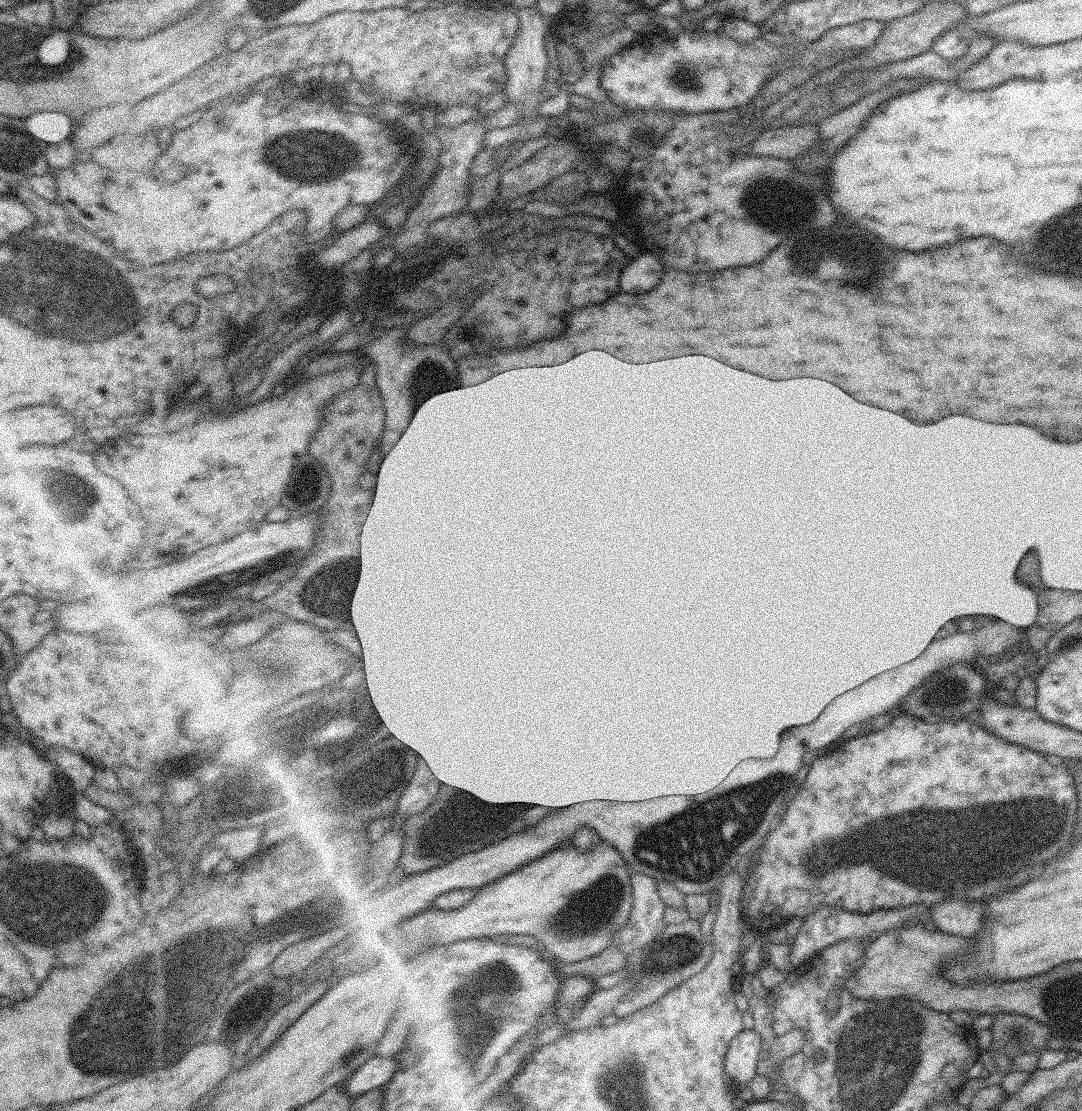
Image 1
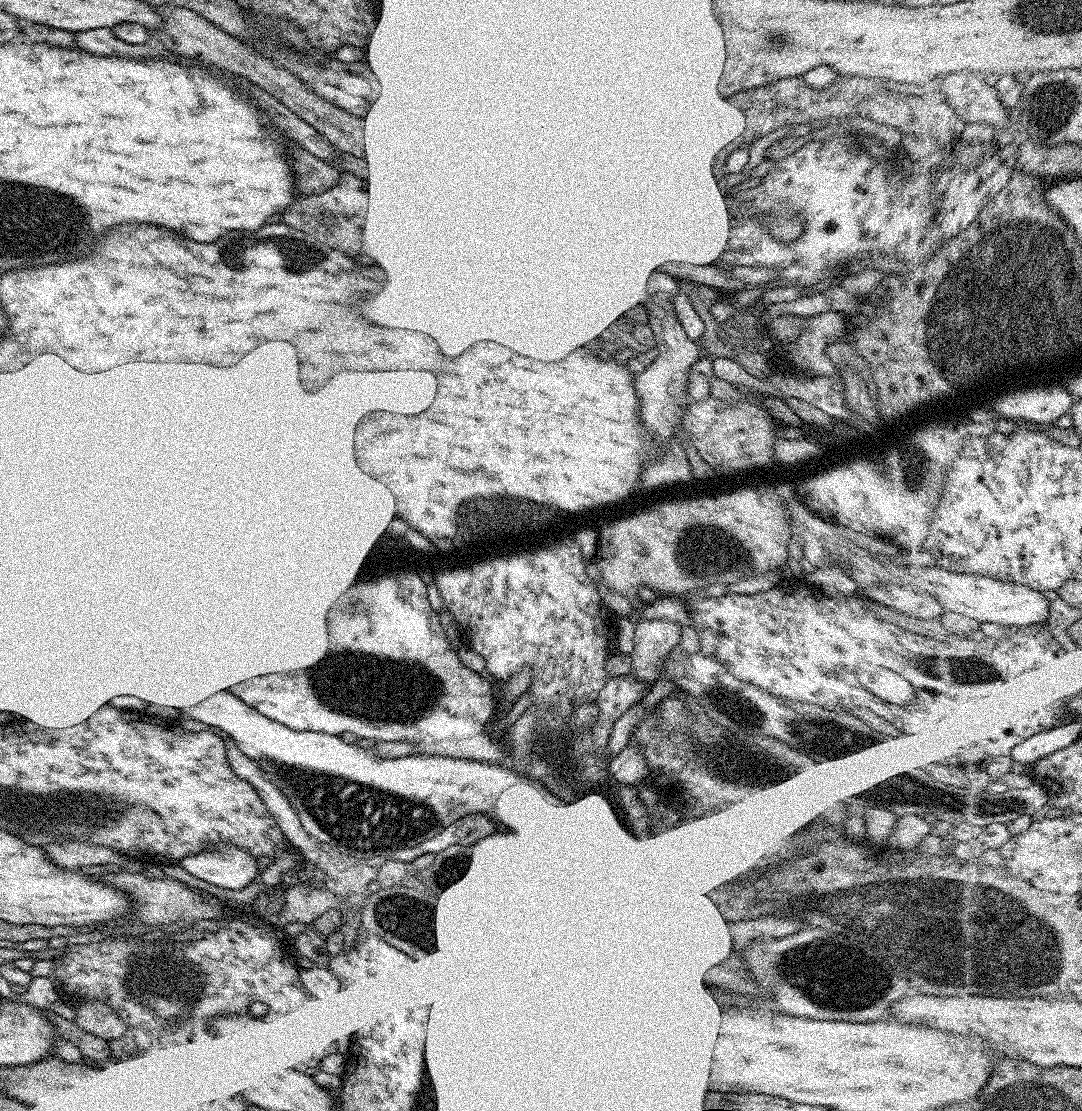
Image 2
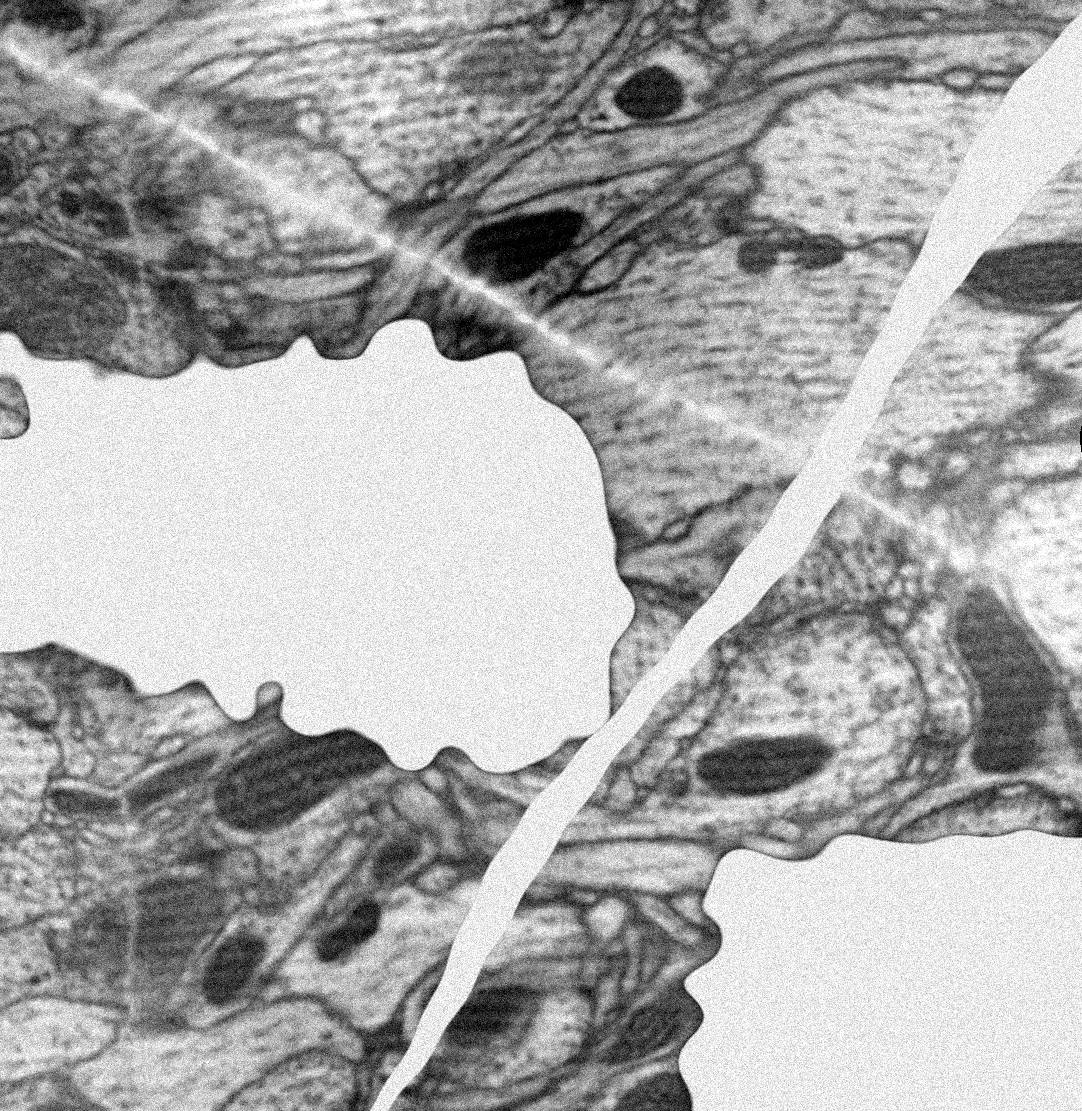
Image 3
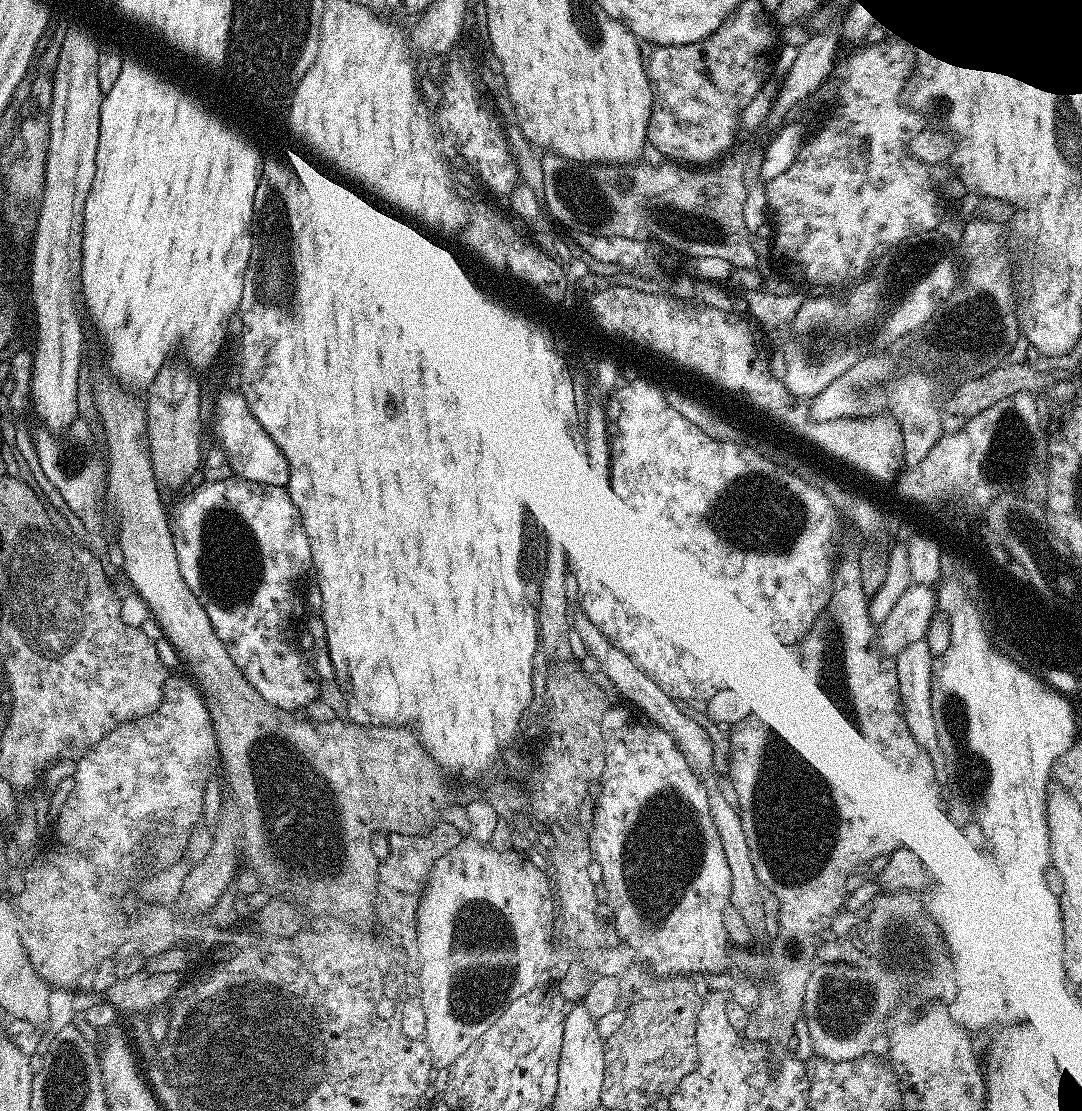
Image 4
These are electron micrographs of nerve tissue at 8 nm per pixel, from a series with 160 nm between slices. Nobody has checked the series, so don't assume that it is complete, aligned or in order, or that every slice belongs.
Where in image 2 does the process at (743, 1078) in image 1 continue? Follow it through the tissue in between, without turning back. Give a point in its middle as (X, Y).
(321, 985)

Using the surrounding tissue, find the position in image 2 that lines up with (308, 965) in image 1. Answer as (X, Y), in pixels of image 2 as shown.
(753, 957)

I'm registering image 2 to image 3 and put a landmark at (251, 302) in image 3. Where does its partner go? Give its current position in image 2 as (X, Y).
(815, 302)

